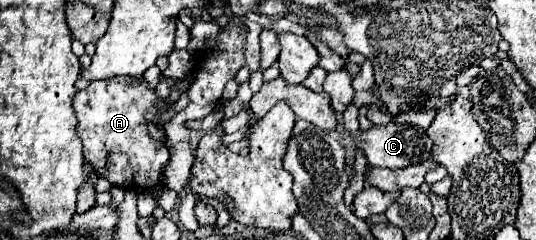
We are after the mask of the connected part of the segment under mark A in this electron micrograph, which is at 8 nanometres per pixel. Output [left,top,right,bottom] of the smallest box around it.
[74,78,170,194]

